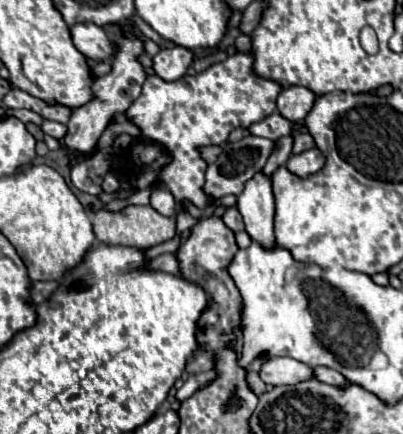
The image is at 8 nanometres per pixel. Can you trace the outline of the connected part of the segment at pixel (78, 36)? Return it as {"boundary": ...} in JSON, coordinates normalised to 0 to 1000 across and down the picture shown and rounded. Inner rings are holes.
{"boundary":[[[189,53],[179,67],[179,94],[189,113],[233,141],[273,141],[283,131],[283,108],[268,76],[233,53]]]}

